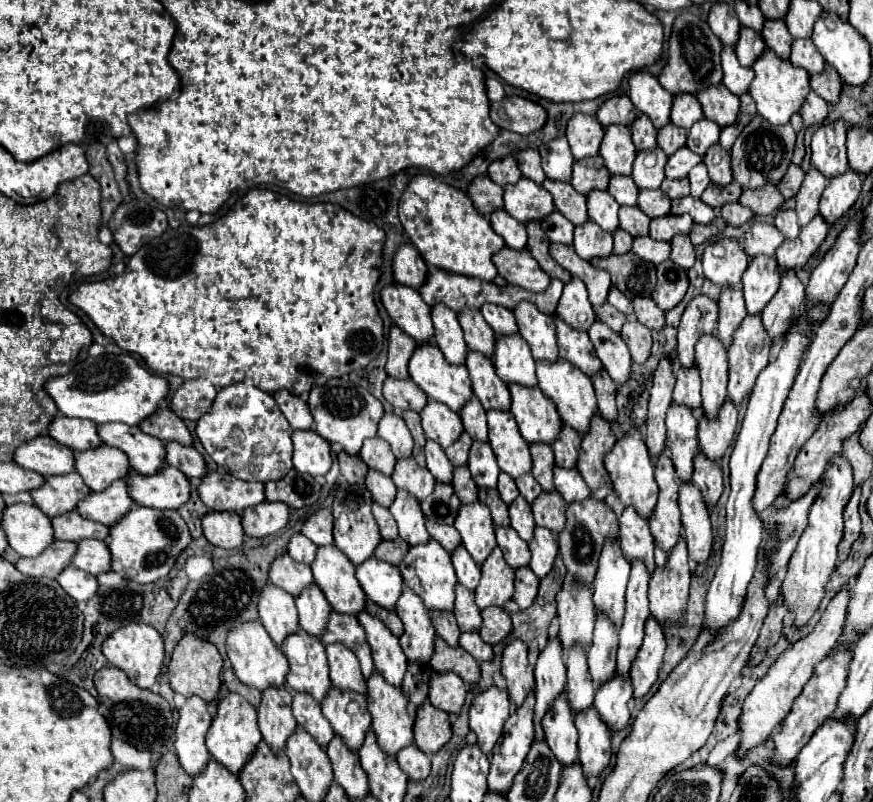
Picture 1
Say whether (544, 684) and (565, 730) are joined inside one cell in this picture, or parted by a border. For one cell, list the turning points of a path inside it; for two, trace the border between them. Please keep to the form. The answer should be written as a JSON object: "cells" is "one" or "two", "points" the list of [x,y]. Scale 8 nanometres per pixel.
{"cells":"two","points":[[545,742],[546,733],[543,729],[543,719],[547,716],[549,709],[551,709],[552,707],[552,704],[555,703],[555,699],[566,694]]}

